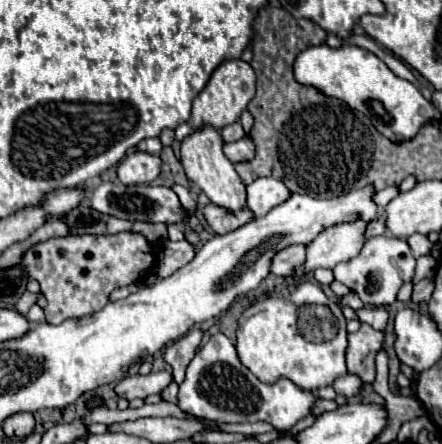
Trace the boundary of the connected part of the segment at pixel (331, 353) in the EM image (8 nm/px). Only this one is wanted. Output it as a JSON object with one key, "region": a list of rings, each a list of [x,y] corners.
{"region":[[[308,281],[300,283],[288,301],[284,297],[266,297],[264,301],[250,305],[242,313],[236,337],[238,337],[236,349],[238,349],[238,357],[240,357],[242,365],[248,367],[262,383],[274,383],[280,377],[288,377],[300,389],[316,391],[318,387],[332,385],[332,381],[336,377],[346,375],[346,363],[344,363],[346,317],[342,315],[342,321],[338,321],[334,317],[334,311],[328,303],[328,297],[314,283],[308,283]]]}

